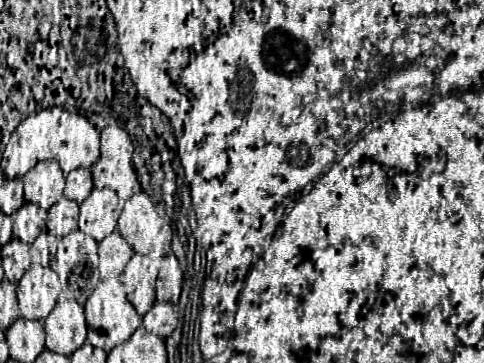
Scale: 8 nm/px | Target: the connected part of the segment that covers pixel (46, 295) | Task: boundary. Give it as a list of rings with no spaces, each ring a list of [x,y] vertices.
[[[30,266],[18,282],[20,316],[44,320],[54,308],[62,288],[50,266]]]

